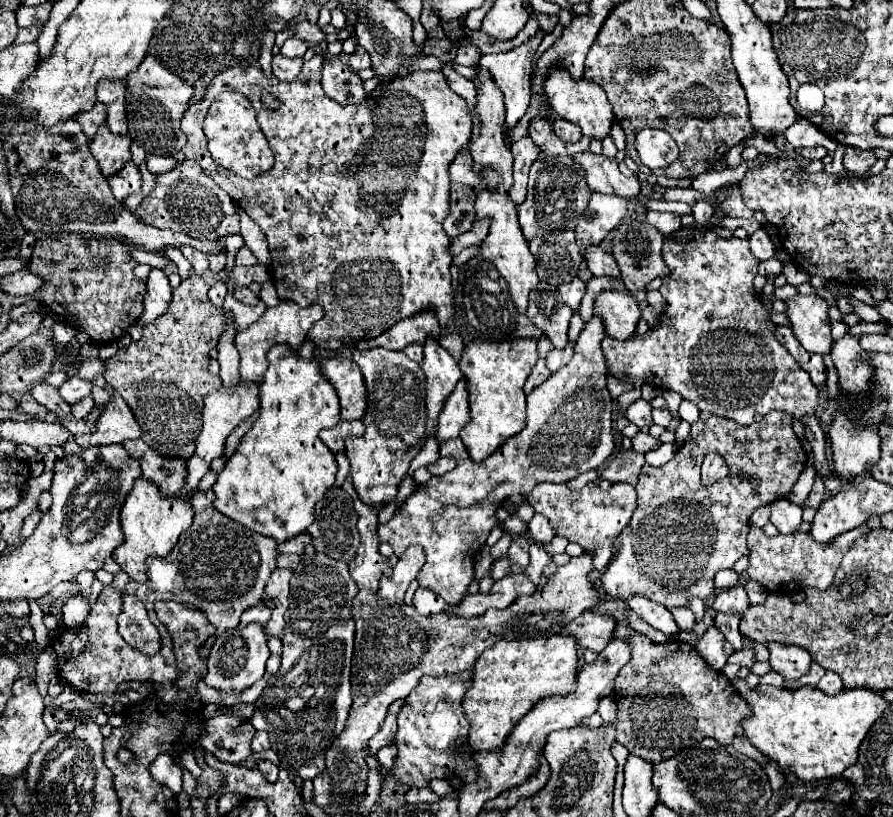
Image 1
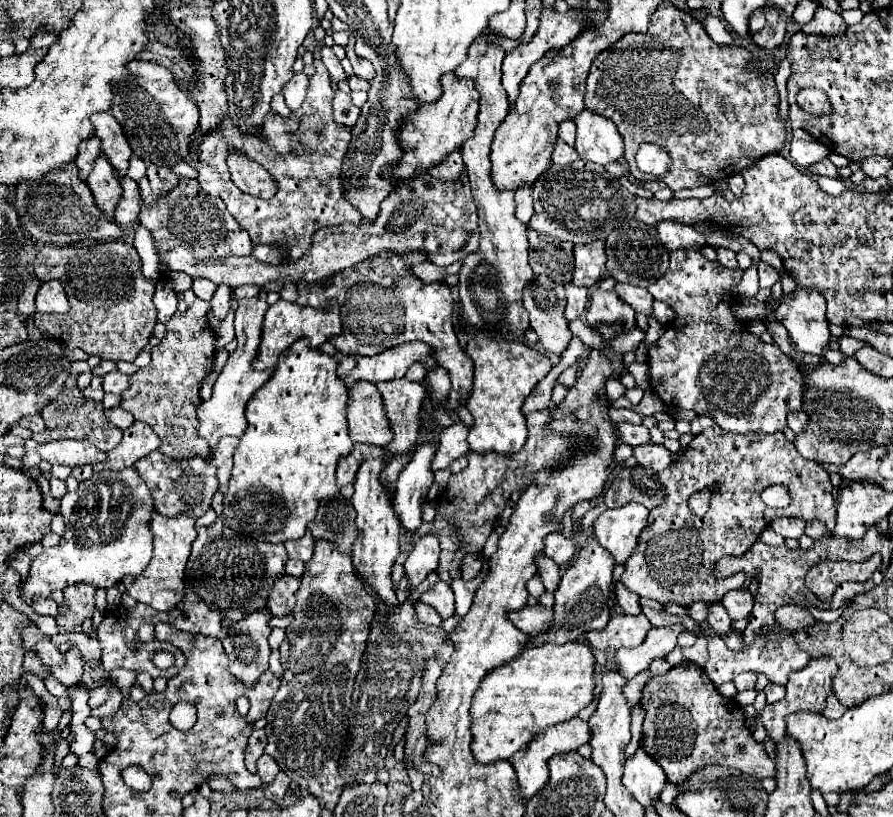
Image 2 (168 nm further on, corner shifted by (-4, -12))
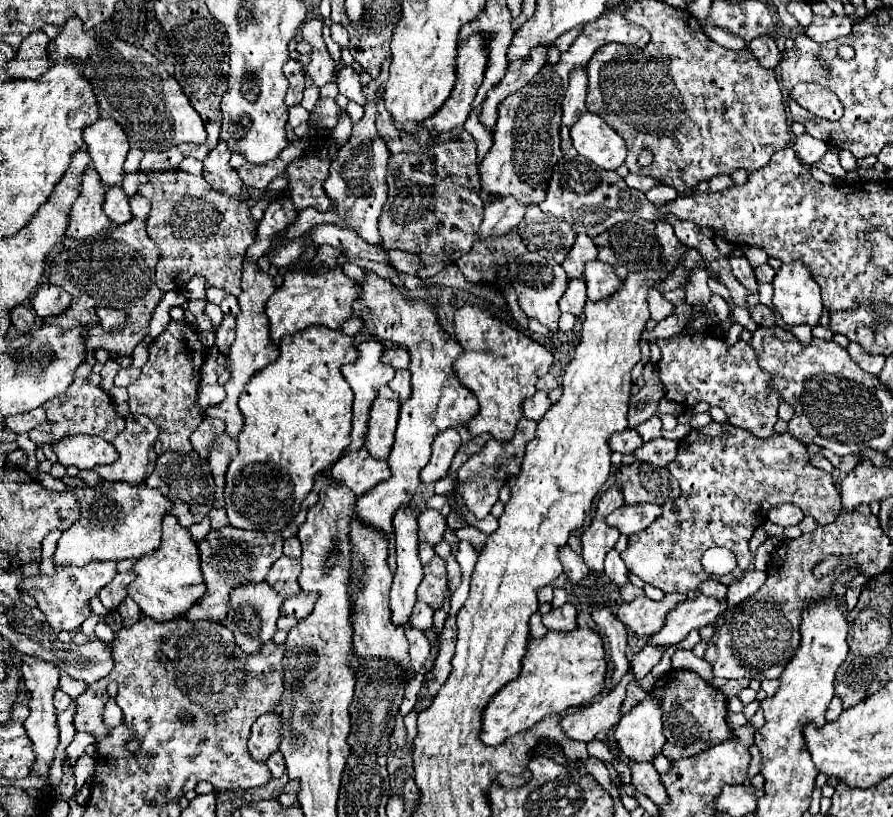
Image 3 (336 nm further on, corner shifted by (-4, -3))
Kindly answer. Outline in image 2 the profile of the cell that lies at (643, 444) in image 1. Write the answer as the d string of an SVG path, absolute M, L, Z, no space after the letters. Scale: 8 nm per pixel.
M653 443L635 447L633 449L633 457L637 459L639 465L649 467L655 473L661 471L661 469L665 469L671 463L671 453L663 445L653 445Z

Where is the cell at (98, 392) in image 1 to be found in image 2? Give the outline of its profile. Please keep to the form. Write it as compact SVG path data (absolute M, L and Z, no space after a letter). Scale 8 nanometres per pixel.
M71 375L65 381L65 389L61 389L61 397L57 401L49 401L45 409L41 411L41 417L45 419L45 431L43 435L33 435L37 443L47 443L47 441L57 441L57 439L77 439L77 441L91 441L97 445L101 451L111 451L117 441L121 441L121 429L115 427L103 413L103 403L101 401L89 401L81 395L81 389L75 383L77 379Z

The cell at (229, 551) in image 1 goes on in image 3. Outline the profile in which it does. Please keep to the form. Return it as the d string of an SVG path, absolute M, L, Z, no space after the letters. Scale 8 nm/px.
M225 526L215 536L215 532L211 530L207 540L199 544L201 570L205 576L207 594L185 616L189 620L213 618L217 622L223 622L227 616L227 606L229 606L229 592L245 580L253 580L253 582L265 580L271 564L283 554L281 546L283 546L281 532L253 532L253 530Z

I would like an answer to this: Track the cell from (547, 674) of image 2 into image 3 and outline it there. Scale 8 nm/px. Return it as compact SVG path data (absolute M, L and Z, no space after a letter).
M593 630L547 632L541 640L531 640L519 676L493 696L483 712L481 740L499 746L505 738L525 732L547 714L561 714L569 706L587 706L603 690L607 660L603 640Z

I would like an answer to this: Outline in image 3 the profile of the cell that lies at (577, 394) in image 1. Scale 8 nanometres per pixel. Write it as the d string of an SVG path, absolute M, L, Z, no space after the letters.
M521 418L517 424L517 432L513 436L513 440L509 442L499 442L495 438L491 438L483 450L479 454L473 454L461 468L459 468L459 476L457 476L457 492L461 492L463 502L467 504L467 508L473 512L473 516L487 516L493 508L493 504L497 502L499 490L501 486L505 486L509 476L517 476L519 468L521 468L521 460L525 454L525 446L529 440L533 440L533 432L535 432L535 422Z

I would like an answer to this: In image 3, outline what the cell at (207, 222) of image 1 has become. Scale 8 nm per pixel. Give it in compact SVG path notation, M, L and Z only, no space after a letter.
M183 170L151 174L139 194L151 200L147 234L161 250L161 260L157 264L157 286L161 292L181 290L197 274L205 278L207 288L221 288L239 296L243 256L257 232L257 222L249 206L239 202L237 196L227 196L225 192L209 188L203 176L193 176Z

